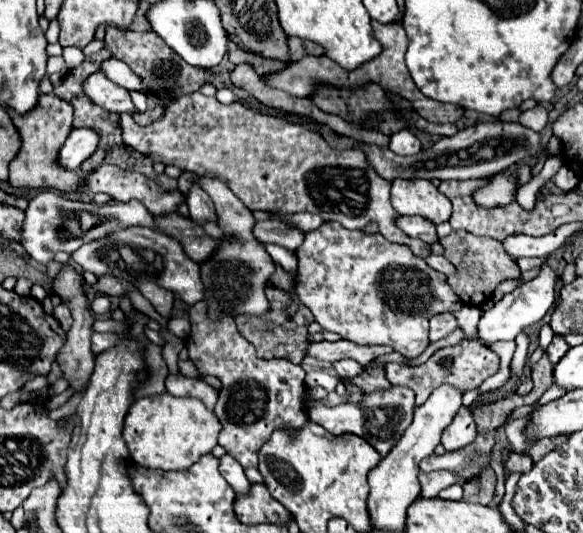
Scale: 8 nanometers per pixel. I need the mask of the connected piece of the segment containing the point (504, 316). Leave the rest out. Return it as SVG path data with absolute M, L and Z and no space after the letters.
M543 266L539 276L525 282L523 286L515 288L513 292L505 294L491 310L483 312L483 316L479 320L479 326L477 326L481 340L485 340L485 342L515 340L519 332L523 332L523 330L531 328L533 324L541 322L545 318L545 314L549 312L549 308L553 306L553 302L555 302L555 292L553 292L555 278L557 278L557 274L549 266Z

